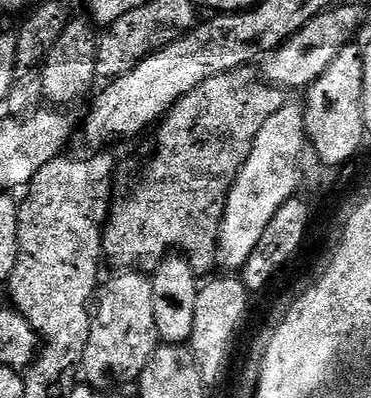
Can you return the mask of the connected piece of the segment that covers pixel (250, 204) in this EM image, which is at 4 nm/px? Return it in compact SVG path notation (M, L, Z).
M283 106L263 125L226 199L221 232L217 238L217 254L222 264L226 263L234 269L244 267L247 257L255 253L255 245L259 245L263 229L271 225L271 217L279 213L288 199L298 194L297 162L299 153L306 150L306 147L305 113L300 106Z

